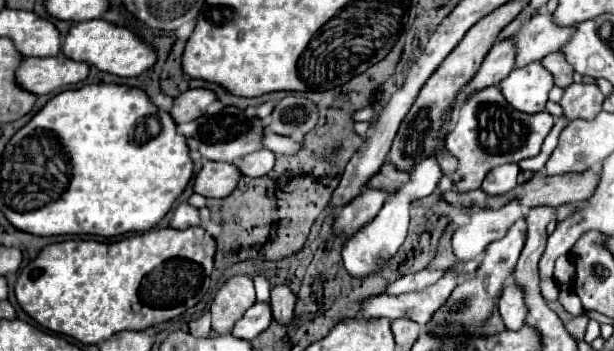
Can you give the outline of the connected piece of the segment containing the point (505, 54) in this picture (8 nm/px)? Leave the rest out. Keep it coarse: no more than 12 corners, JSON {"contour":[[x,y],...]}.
{"contour":[[514,37],[494,43],[458,95],[498,85],[514,69]]}

